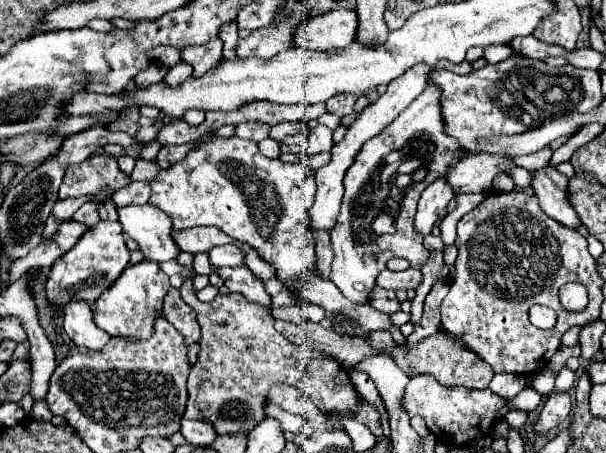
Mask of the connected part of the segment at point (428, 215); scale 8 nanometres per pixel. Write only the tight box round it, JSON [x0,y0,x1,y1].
[415,178,455,234]

